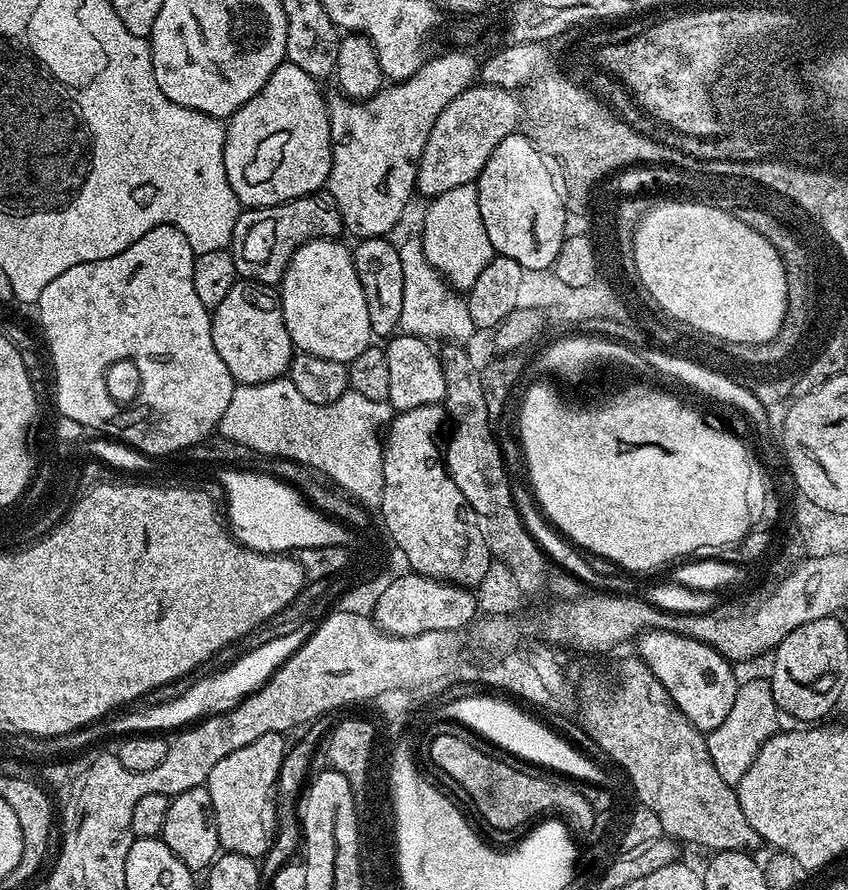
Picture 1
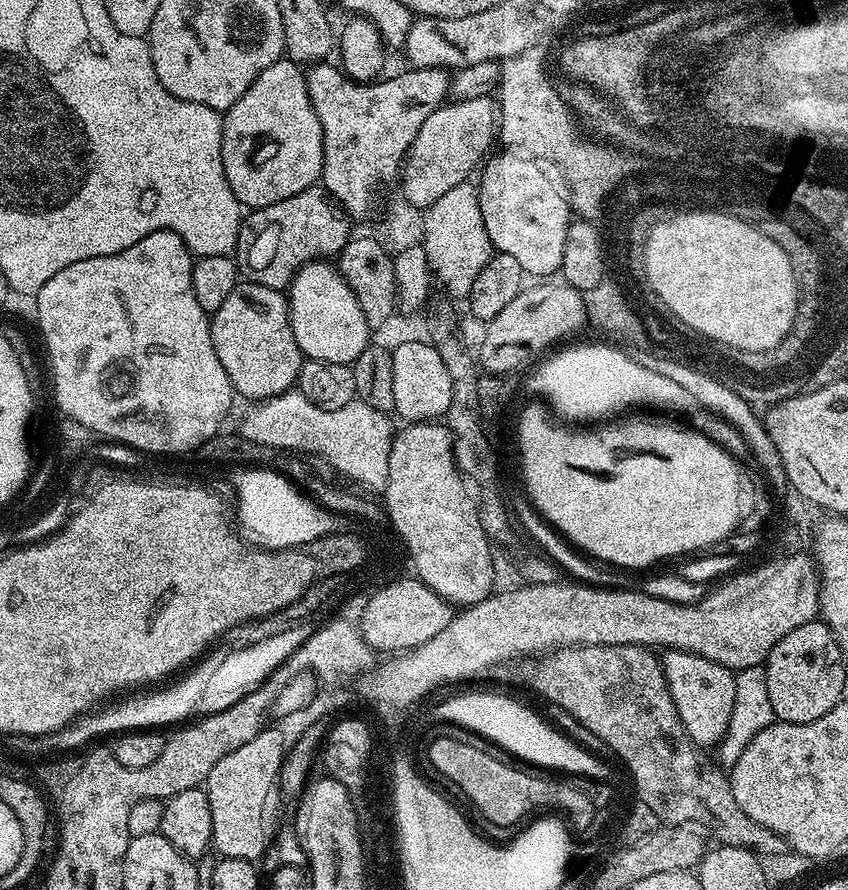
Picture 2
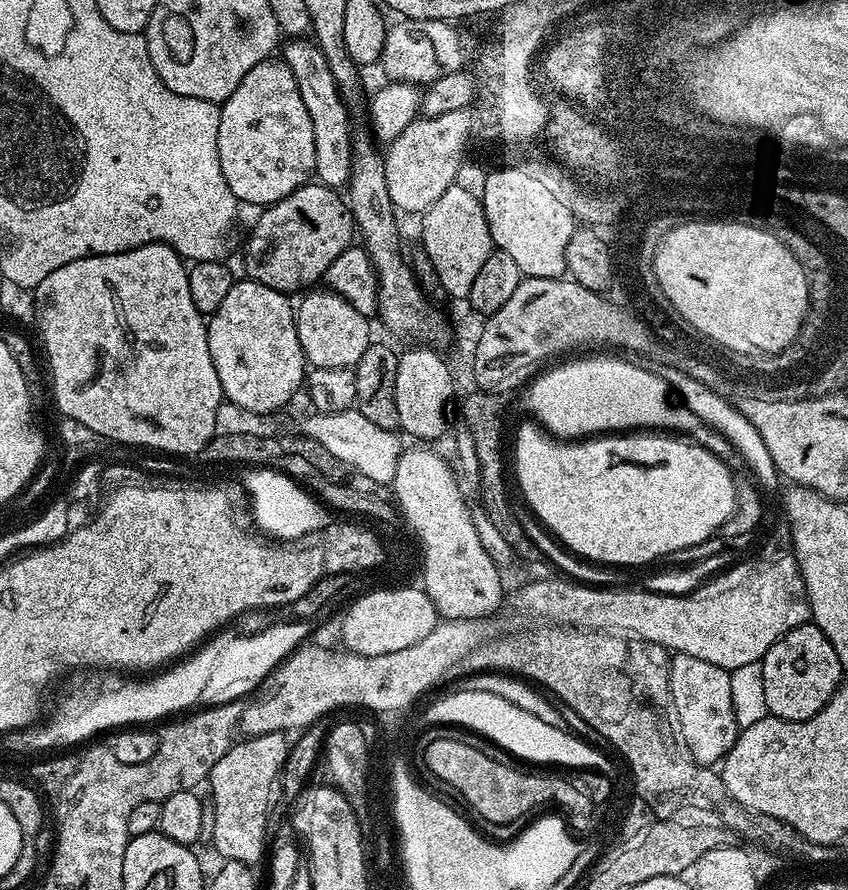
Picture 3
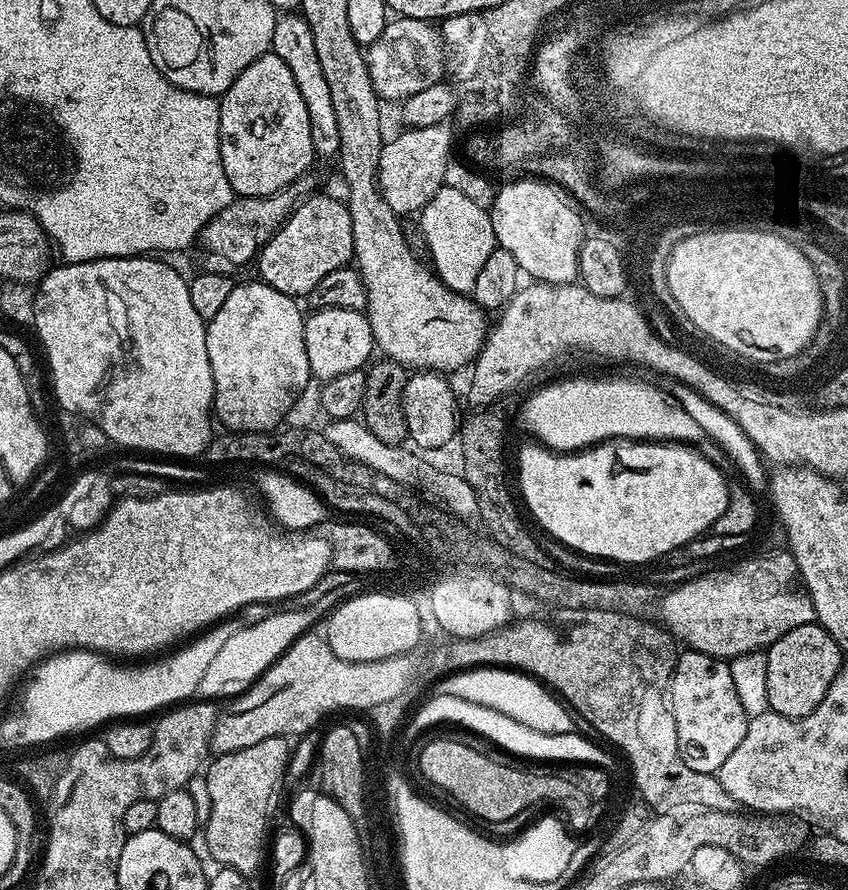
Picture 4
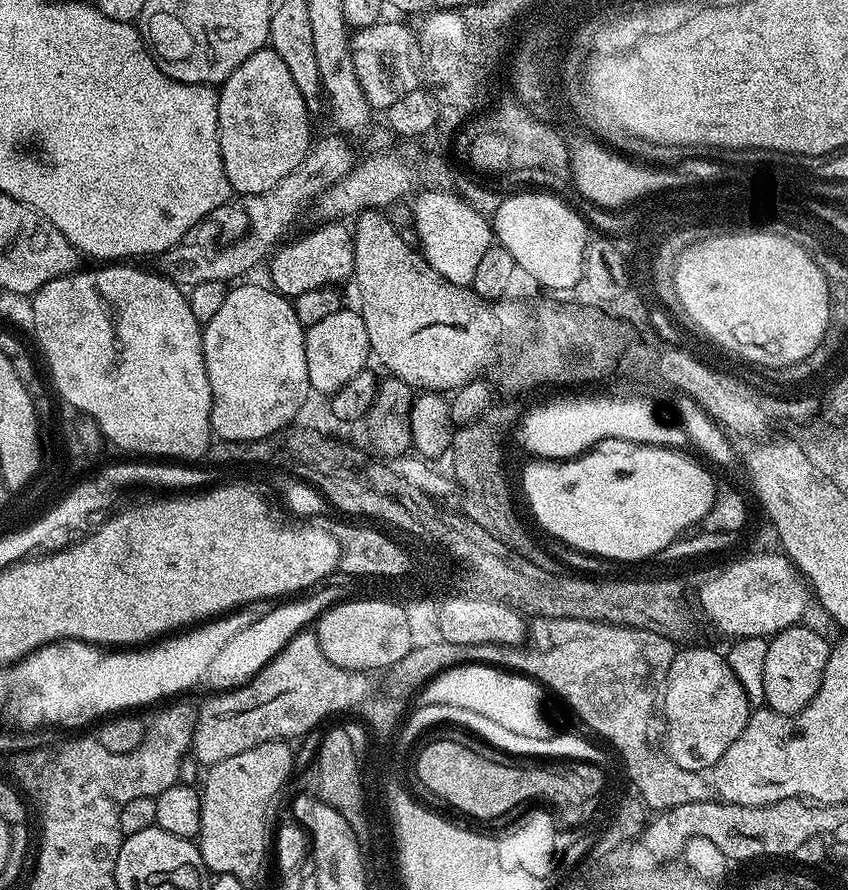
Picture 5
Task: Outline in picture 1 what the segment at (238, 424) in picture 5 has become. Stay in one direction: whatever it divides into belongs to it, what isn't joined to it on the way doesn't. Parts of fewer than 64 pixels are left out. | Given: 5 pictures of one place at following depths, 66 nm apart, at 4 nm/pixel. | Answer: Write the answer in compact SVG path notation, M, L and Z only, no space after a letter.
M237 282L230 294L226 294L226 298L222 298L222 302L218 302L218 306L211 309L210 315L214 350L218 350L222 362L226 362L226 370L230 370L237 385L270 382L281 379L287 373L294 355L294 345L286 330L280 298L275 287L255 282Z

